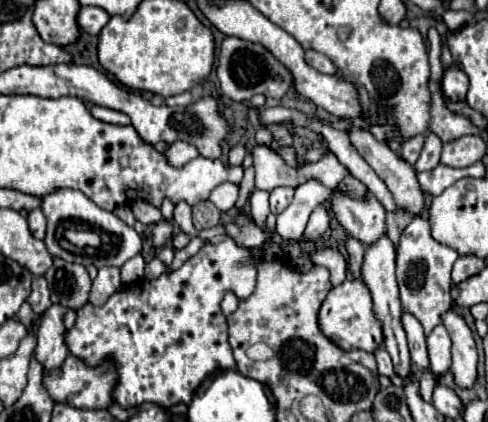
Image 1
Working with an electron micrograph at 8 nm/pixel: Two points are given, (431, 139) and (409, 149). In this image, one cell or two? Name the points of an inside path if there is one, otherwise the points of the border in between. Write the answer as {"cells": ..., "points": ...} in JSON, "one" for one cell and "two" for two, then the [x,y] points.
{"cells":"two","points":[[413,166],[416,164],[416,161],[418,161],[418,159],[420,158],[420,153],[422,152],[425,143],[425,136]]}

